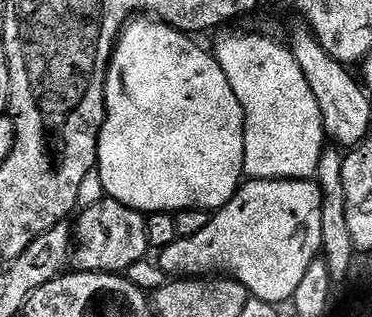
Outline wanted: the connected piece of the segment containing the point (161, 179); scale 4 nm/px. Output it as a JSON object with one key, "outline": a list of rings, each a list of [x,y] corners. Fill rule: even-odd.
{"outline":[[[135,19],[120,33],[119,40],[115,43],[115,54],[111,56],[111,65],[107,69],[107,117],[103,121],[103,130],[99,136],[97,171],[101,175],[103,191],[108,198],[119,200],[144,215],[185,209],[206,211],[222,209],[229,203],[229,199],[233,199],[233,195],[244,180],[245,119],[241,103],[237,103],[237,95],[233,95],[233,87],[229,87],[229,79],[225,79],[225,71],[221,71],[214,56],[208,50],[206,53],[195,41],[198,40],[163,21]]]}

